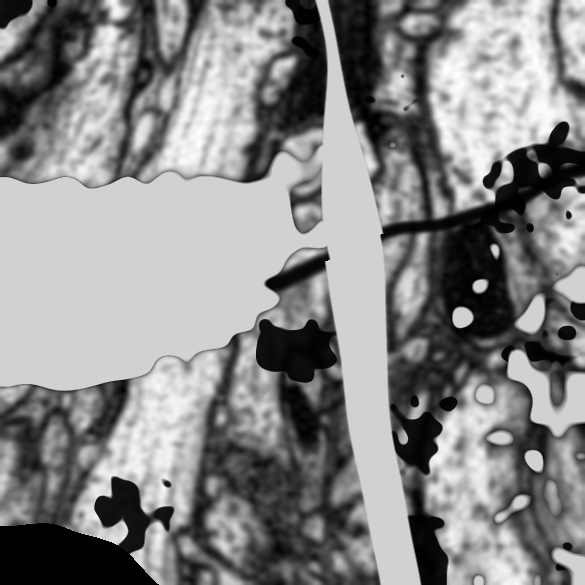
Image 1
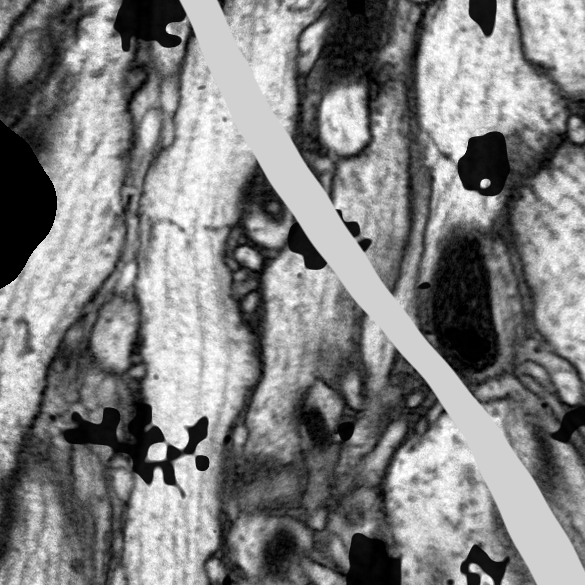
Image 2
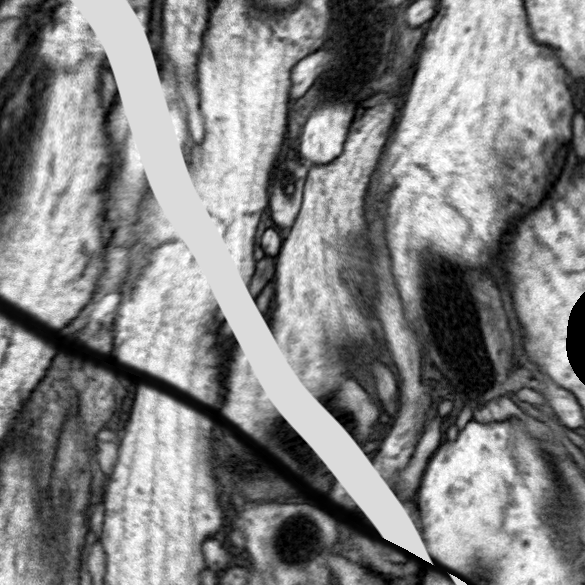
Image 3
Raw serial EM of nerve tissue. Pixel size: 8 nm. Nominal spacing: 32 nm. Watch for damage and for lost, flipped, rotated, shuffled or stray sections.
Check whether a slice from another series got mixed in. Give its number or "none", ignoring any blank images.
none

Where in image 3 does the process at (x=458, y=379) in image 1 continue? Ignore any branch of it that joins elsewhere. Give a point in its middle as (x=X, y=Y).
(x=466, y=416)

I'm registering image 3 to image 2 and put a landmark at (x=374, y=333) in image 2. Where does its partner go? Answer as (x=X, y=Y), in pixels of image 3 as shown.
(x=395, y=329)

